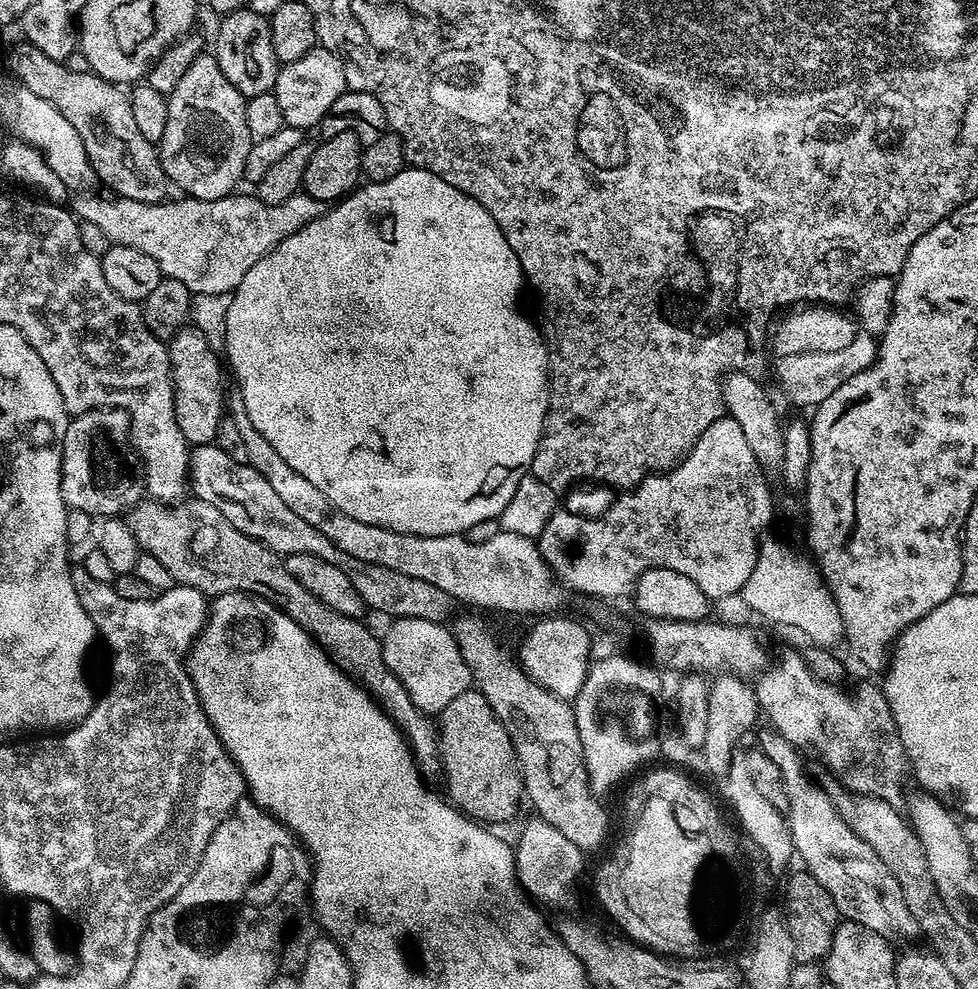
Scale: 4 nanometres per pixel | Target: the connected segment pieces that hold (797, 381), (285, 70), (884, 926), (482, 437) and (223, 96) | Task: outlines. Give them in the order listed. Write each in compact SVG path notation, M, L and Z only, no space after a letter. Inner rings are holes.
M860 330L857 331L854 342L850 342L850 346L845 346L842 350L783 357L776 368L776 380L780 383L780 388L790 403L815 406L826 398L830 398L830 394L834 394L834 390L838 390L838 386L842 386L842 382L854 378L854 374L870 367L876 360L877 351L877 337Z
M317 46L310 50L310 54L298 58L298 62L290 62L281 67L274 91L285 125L309 130L308 128L315 129L320 125L326 110L330 110L334 102L338 102L338 98L347 88L344 61L328 48Z
M823 787L817 792L808 792L808 808L800 804L796 812L786 812L786 819L795 855L801 856L807 872L822 882L844 920L853 920L889 938L920 932L918 922L906 910L904 895L894 874L886 870L886 862L846 823L833 797L828 797Z
M408 166L404 171L394 174L394 178L390 178L386 182L377 184L368 182L349 192L343 200L333 203L321 216L314 218L314 222L302 226L302 230L298 230L298 234L290 234L290 238L278 242L278 246L274 246L274 250L270 250L265 256L258 258L258 262L254 262L254 266L250 266L250 270L246 270L246 278L242 278L242 282L236 287L235 292L231 293L230 310L226 310L226 346L224 347L226 364L227 367L228 364L232 367L232 372L236 375L237 382L240 383L238 391L246 404L246 413L249 415L250 422L254 422L254 430L258 430L258 434L262 434L262 438L266 438L266 442L270 442L270 446L274 446L274 450L278 450L278 455L292 469L298 470L298 474L302 474L302 478L307 478L314 486L318 486L318 490L322 490L322 494L326 494L326 498L330 498L332 505L338 510L342 510L342 514L354 518L358 522L382 526L411 536L459 536L468 533L474 526L478 526L478 522L494 520L501 516L511 498L514 497L518 484L522 482L524 476L529 475L532 459L540 445L540 435L548 413L548 390L550 387L548 345L544 343L541 329L535 323L532 325L516 309L516 299L520 296L520 287L523 289L525 284L524 271L520 265L518 254L514 254L510 242L506 242L503 230L498 226L498 222L494 222L490 213L474 198L470 198L466 194L462 194L462 190L450 186L450 182L421 168Z
M208 54L208 56L196 56L192 64L186 70L186 74L182 74L182 82L178 82L178 86L174 86L174 90L168 96L168 117L166 118L166 134L162 141L162 163L164 166L164 173L168 175L169 181L173 185L176 184L181 188L181 193L187 194L194 200L217 200L226 195L226 190L232 190L236 183L241 183L244 175L244 156L250 154L252 145L254 143L252 135L250 134L250 126L246 126L246 106L247 99L237 88L232 85L230 78L226 78L226 74L222 74L222 70L215 55Z

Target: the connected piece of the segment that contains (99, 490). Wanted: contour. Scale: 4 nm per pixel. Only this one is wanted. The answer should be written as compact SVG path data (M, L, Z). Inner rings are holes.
M92 408L81 416L69 419L66 438L62 442L60 493L71 511L85 512L93 518L116 518L125 510L135 508L145 492L146 484L142 479L141 465L138 463L138 452L132 447L130 421L124 409Z

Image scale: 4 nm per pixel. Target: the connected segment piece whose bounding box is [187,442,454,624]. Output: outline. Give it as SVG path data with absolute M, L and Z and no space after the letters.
M213 442L198 444L191 449L188 458L188 475L190 492L195 499L210 502L214 510L220 511L222 518L230 522L242 534L262 542L270 550L279 552L281 556L294 554L314 554L318 558L326 558L326 562L338 566L346 578L354 585L354 590L362 598L362 602L369 609L385 612L388 618L426 618L426 622L444 624L454 616L452 607L454 601L446 590L438 590L438 586L430 586L430 582L422 582L419 578L410 578L407 574L398 574L398 570L389 570L386 566L374 566L374 562L362 562L346 550L334 546L326 534L314 530L304 519L298 518L278 498L278 493L258 470L254 470L245 461L230 458Z

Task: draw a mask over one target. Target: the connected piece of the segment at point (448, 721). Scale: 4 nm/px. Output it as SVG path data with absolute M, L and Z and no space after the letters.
M469 690L458 694L450 706L438 713L440 767L448 775L449 799L466 816L485 825L496 826L508 820L525 799L524 776L516 760L512 735L494 714L481 692Z

